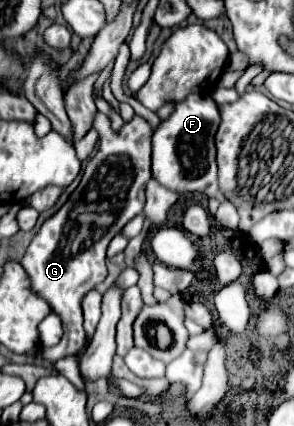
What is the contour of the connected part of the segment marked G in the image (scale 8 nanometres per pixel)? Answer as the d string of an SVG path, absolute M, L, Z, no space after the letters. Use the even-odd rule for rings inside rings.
M97 112L95 130L99 132L99 148L87 160L77 190L73 190L67 202L43 222L43 226L33 236L21 260L31 278L33 290L41 298L45 298L51 304L51 310L55 312L49 314L39 324L41 346L51 348L41 348L37 354L39 358L49 360L53 364L61 358L75 356L83 350L87 342L81 316L83 296L107 278L107 266L105 266L107 244L115 234L123 230L123 226L133 216L137 216L143 210L145 182L151 176L153 126L145 118L135 116L131 122L123 124L121 130L113 130L109 118ZM61 320L63 320L63 338L61 338Z

